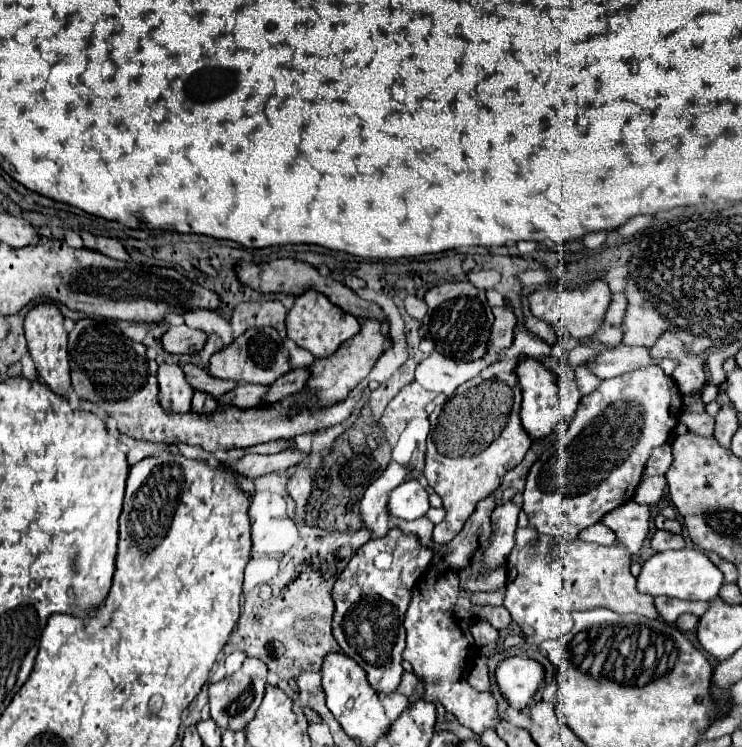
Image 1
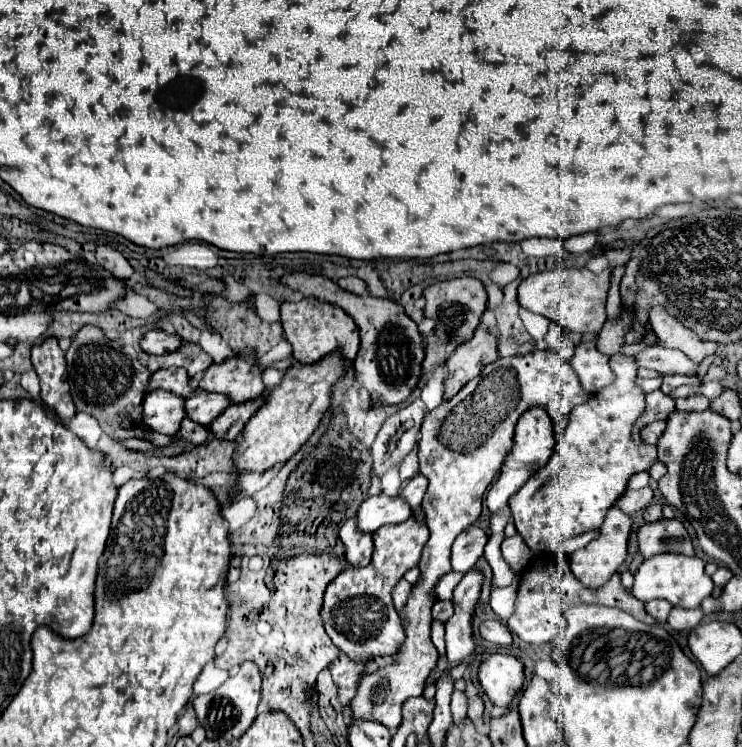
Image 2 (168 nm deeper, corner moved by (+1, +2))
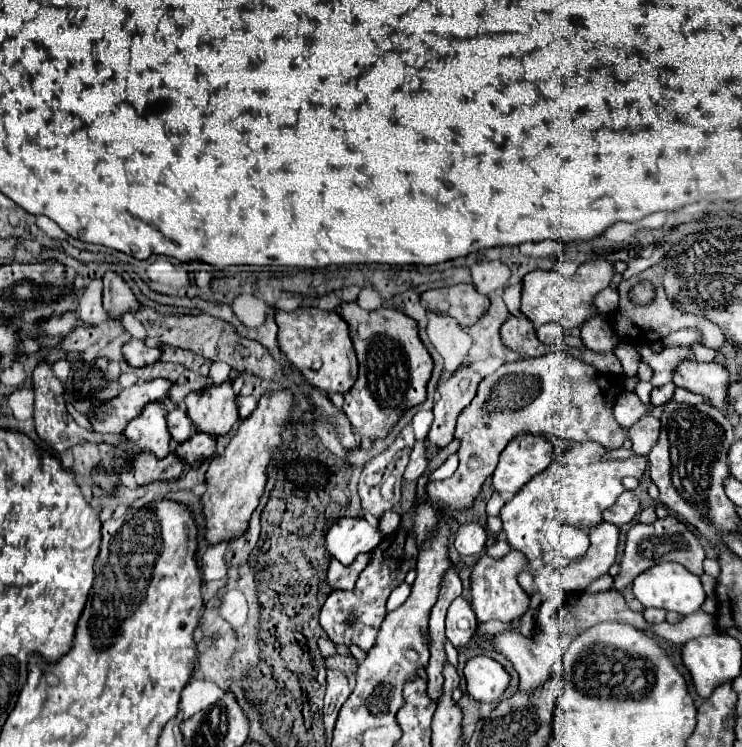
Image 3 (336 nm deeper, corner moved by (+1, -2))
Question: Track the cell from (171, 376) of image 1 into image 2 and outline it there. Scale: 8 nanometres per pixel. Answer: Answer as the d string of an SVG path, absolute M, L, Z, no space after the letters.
M154 390L142 402L142 424L154 432L174 436L184 418L184 398L168 390Z

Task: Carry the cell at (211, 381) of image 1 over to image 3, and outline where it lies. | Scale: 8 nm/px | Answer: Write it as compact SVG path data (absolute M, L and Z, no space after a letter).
M156 378L150 382L138 382L132 388L122 390L114 400L106 402L98 414L92 418L94 432L118 434L126 424L136 418L148 402L162 402L168 396L172 382L166 378Z

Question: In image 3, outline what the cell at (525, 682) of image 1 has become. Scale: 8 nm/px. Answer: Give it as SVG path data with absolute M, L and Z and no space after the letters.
M488 656L470 658L464 666L468 694L478 702L498 702L510 684L510 674Z

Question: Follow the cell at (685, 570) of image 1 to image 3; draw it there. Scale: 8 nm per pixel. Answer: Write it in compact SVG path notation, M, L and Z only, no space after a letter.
M664 562L658 566L652 566L650 570L642 572L638 578L632 582L634 596L642 602L644 608L664 608L664 610L674 610L682 616L688 616L692 612L698 612L706 600L702 582L698 576L694 576L690 570L686 570L682 564L676 562Z

